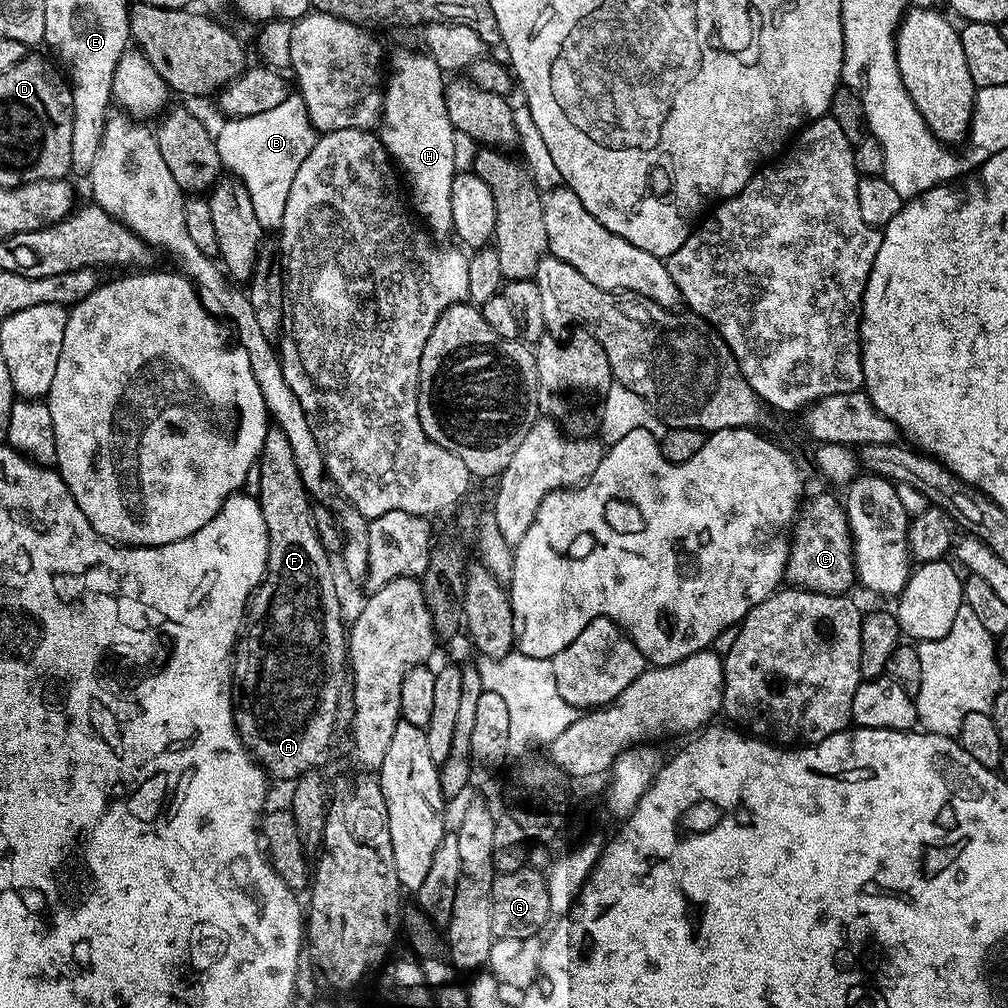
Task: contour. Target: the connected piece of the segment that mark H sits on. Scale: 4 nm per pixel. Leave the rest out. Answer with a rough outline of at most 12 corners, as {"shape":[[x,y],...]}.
{"shape":[[391,53],[384,149],[415,215],[452,232],[458,133],[431,54]]}

